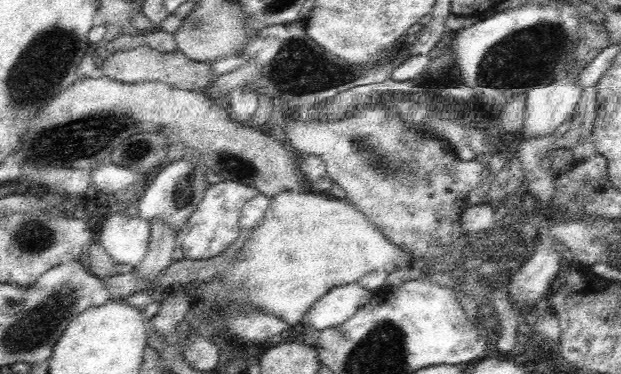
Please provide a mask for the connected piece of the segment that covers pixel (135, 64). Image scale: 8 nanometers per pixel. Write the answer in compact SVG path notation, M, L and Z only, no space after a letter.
M140 44L135 48L118 50L108 59L104 59L100 69L102 75L122 83L140 83L144 81L163 81L178 89L203 91L217 78L210 68L210 62L199 62L186 57L179 49L172 52L158 52L151 46Z

